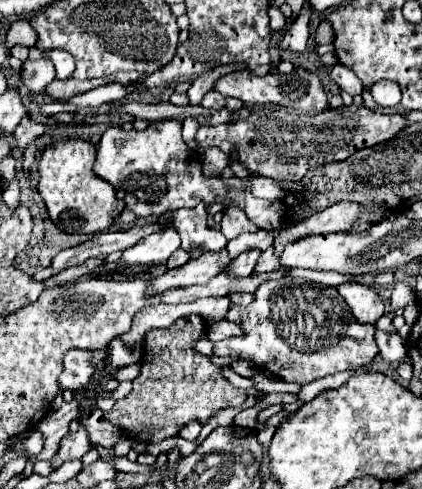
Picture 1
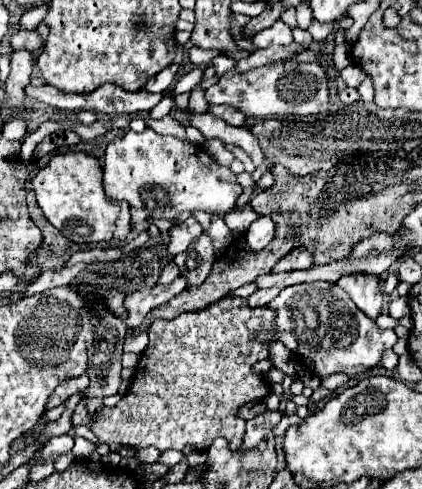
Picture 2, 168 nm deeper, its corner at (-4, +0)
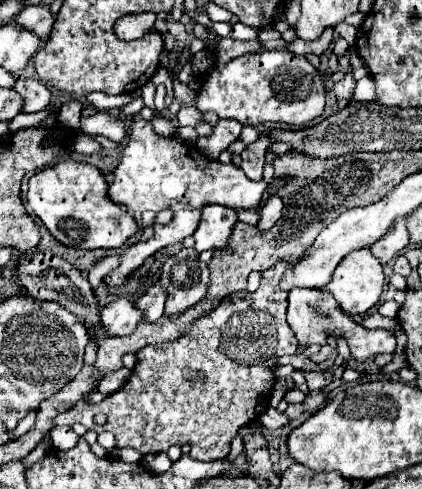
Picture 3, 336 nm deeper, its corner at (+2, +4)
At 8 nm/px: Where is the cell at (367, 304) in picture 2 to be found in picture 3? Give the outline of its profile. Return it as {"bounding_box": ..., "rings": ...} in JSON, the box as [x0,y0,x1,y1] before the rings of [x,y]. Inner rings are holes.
{"bounding_box":[322,248,384,316],"rings":[[[370,248],[354,250],[352,254],[348,254],[336,266],[336,270],[332,274],[332,280],[322,290],[332,294],[332,298],[336,298],[336,304],[340,306],[340,310],[344,310],[346,314],[350,314],[350,316],[364,314],[364,312],[368,312],[380,300],[380,294],[384,290],[382,262],[376,262],[376,258],[372,258]]]}

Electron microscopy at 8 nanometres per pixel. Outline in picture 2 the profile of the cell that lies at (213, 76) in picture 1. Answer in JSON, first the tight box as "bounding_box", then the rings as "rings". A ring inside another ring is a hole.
{"bounding_box":[234,44,304,74],"rings":[[[290,44],[290,46],[268,46],[264,50],[258,50],[254,54],[250,54],[248,58],[244,60],[238,60],[234,70],[238,70],[240,74],[252,70],[252,68],[260,68],[260,66],[266,66],[266,64],[272,64],[272,62],[280,62],[280,60],[288,60],[292,54],[296,52],[302,52],[304,46],[298,46],[298,44]]]}

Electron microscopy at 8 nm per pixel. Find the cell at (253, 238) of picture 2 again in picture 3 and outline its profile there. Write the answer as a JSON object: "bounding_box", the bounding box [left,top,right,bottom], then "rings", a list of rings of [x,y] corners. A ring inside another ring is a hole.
{"bounding_box":[258,196,284,230],"rings":[[[270,196],[268,202],[264,206],[260,206],[260,222],[258,228],[260,230],[268,230],[272,228],[284,214],[284,200],[280,196]]]}

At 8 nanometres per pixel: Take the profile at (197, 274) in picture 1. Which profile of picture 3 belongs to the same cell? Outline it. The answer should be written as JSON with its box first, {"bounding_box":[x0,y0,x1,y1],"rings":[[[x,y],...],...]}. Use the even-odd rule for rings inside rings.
{"bounding_box":[100,298,140,336],"rings":[[[118,298],[102,308],[100,322],[106,336],[128,336],[140,322],[140,310],[126,298]]]}

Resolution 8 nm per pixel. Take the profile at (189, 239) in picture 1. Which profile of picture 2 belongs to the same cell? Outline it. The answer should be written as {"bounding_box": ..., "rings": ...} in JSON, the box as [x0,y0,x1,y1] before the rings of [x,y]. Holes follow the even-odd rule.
{"bounding_box":[174,232,216,286],"rings":[[[202,232],[202,238],[194,240],[188,246],[188,250],[184,250],[174,258],[174,262],[180,266],[180,274],[188,280],[188,286],[196,286],[202,284],[210,274],[214,258],[216,256],[212,238],[206,232]]]}

